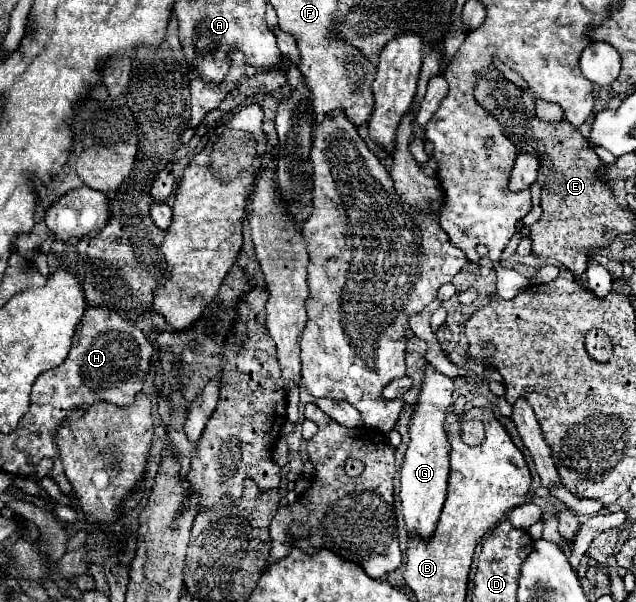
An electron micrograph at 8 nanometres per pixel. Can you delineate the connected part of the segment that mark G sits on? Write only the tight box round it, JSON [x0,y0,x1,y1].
[399,366,453,538]

